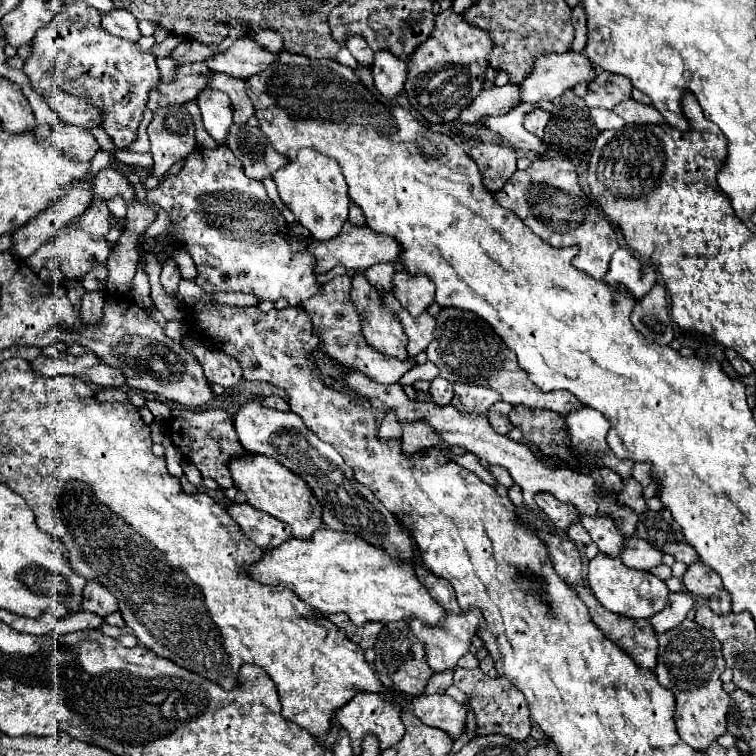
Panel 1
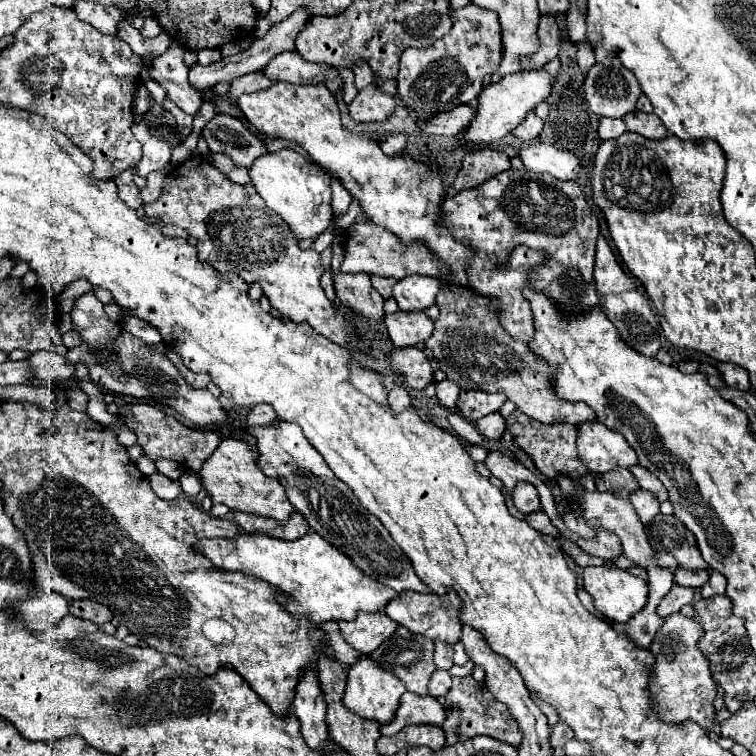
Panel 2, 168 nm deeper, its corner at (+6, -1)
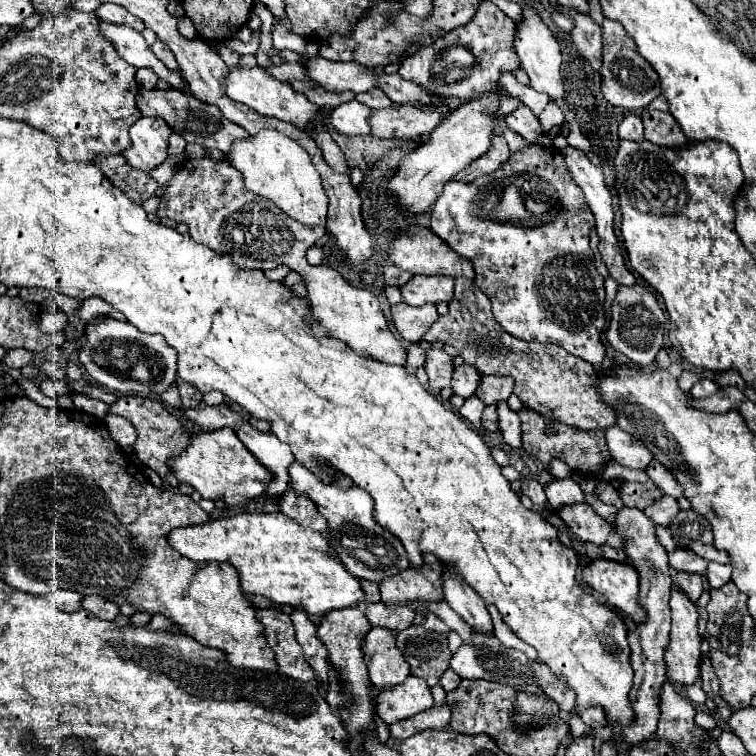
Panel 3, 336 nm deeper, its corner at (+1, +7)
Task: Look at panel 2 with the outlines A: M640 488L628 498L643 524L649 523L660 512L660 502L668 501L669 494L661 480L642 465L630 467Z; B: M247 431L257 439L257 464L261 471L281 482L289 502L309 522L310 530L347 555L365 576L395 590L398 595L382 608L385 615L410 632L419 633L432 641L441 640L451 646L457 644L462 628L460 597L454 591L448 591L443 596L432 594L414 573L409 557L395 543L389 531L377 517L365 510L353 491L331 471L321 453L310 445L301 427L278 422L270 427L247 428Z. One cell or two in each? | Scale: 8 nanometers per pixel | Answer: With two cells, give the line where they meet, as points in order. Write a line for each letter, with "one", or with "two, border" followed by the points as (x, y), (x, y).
A: two, border (639, 488), (648, 490), (659, 502)
B: two, border (397, 593), (406, 590), (431, 593)

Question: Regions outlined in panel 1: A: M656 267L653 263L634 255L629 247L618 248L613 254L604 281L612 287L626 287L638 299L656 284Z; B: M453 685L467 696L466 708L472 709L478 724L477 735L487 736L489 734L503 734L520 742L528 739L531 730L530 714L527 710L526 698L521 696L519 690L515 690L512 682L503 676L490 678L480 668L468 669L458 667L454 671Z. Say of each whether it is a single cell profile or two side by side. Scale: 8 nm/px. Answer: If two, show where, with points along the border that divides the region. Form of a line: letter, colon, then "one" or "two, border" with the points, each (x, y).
A: one
B: one

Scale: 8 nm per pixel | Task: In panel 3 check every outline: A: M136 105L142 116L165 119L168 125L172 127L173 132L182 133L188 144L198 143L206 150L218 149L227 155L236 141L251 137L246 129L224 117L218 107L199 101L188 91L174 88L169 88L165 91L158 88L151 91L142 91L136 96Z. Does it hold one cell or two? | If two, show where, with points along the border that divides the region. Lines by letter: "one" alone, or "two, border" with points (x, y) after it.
A: one

